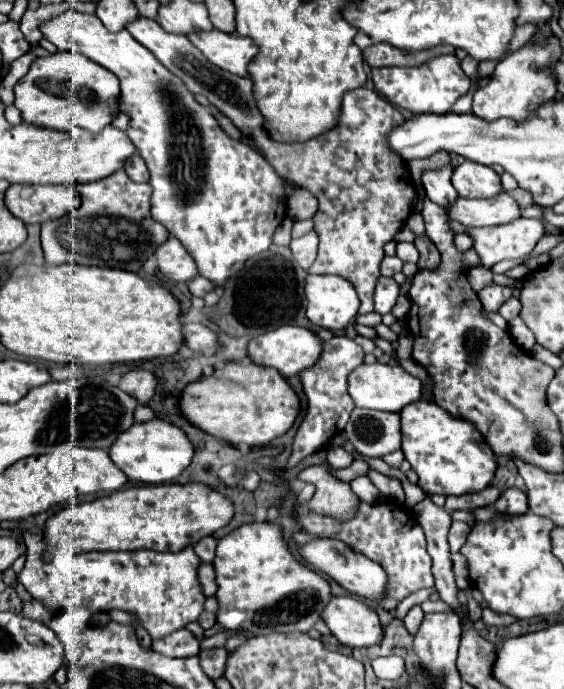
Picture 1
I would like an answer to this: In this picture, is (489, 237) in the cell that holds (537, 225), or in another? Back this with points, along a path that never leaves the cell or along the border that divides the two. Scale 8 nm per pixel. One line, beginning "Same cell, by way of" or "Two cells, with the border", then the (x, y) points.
Same cell, by way of (521, 225), (493, 234)

